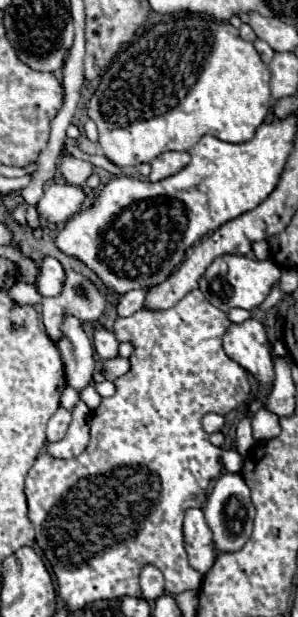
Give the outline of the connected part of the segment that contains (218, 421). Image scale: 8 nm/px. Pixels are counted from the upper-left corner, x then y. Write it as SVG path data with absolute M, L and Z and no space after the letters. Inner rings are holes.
M208 413L204 419L202 419L202 427L206 433L216 433L216 431L222 431L224 427L224 417L216 415L216 413Z

